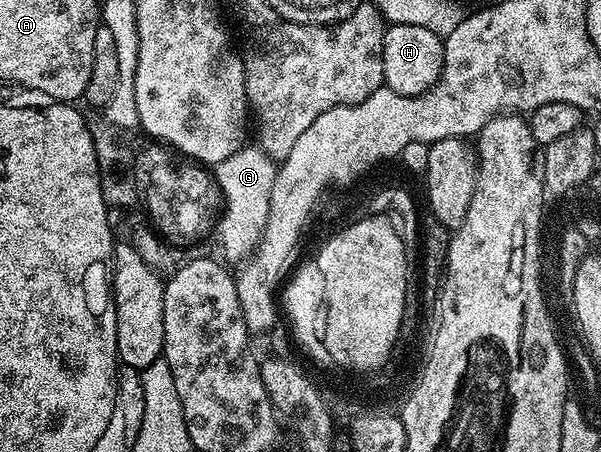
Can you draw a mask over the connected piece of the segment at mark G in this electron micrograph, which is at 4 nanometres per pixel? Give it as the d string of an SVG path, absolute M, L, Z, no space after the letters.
M258 146L239 148L232 156L214 165L213 175L219 184L223 203L217 220L217 237L224 254L234 262L246 261L259 244L269 218L276 171L276 161Z

